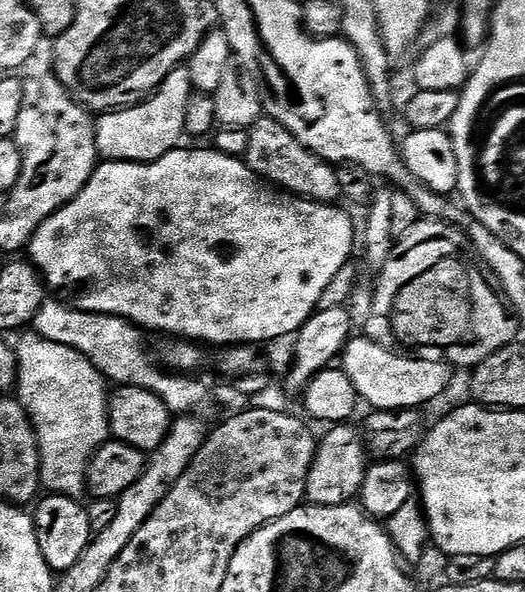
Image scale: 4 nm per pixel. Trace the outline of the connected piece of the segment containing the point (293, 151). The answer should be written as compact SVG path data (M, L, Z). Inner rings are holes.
M263 116L255 126L250 127L250 139L244 155L244 161L251 170L265 178L271 184L296 194L300 198L311 198L314 202L337 203L340 198L338 171L331 163L304 148L276 119Z

